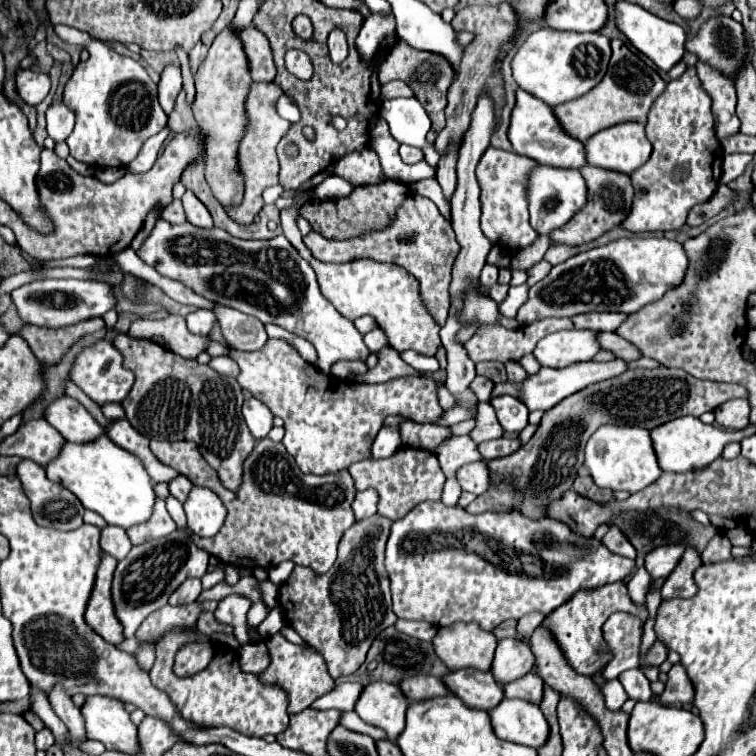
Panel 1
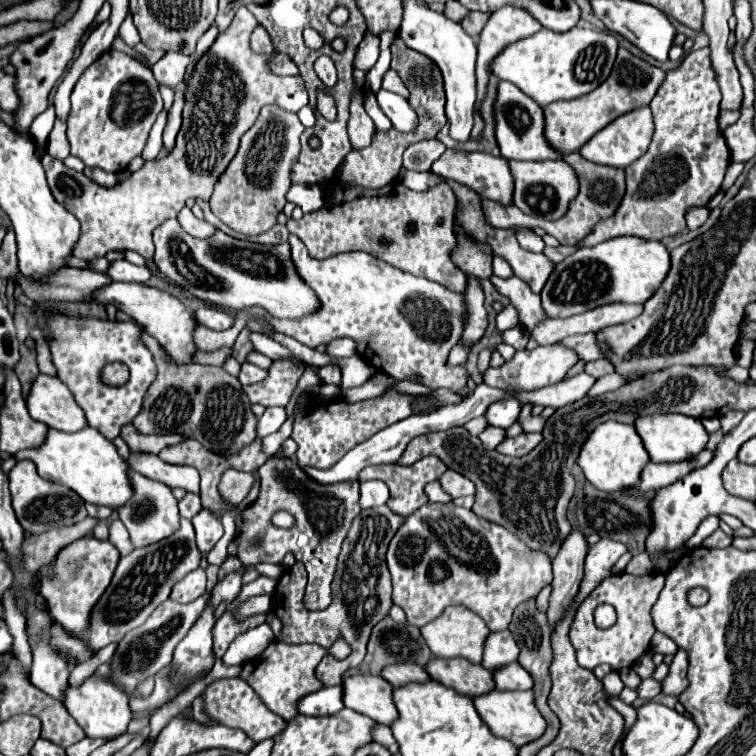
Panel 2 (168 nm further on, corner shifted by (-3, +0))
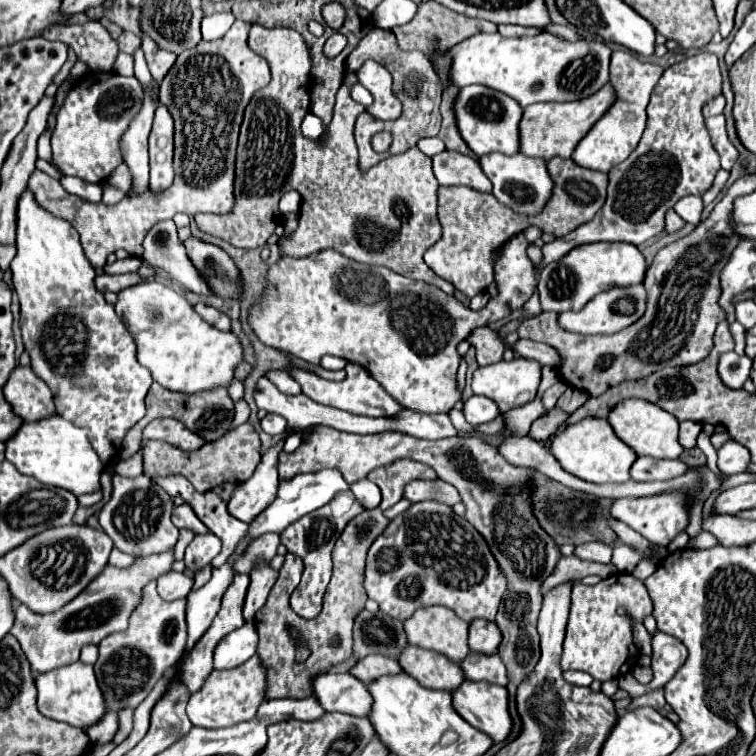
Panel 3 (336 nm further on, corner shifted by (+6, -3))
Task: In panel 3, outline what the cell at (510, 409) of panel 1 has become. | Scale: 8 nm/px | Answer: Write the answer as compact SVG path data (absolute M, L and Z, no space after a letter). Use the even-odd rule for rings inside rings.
M473 395L471 399L467 399L463 403L463 415L469 425L481 425L481 423L495 419L499 415L499 409L491 399L481 397L481 395Z

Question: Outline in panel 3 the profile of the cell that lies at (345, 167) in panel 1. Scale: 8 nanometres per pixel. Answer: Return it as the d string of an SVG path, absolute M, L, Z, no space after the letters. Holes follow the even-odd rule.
M373 27L363 37L363 41L353 49L353 53L347 57L345 71L347 73L355 73L367 59L373 59L373 61L385 65L385 69L391 73L391 77L393 77L393 93L403 103L403 113L395 121L373 119L367 111L357 117L357 121L355 121L355 143L359 147L359 167L363 171L367 167L377 165L385 157L391 157L391 155L407 151L409 147L417 145L417 141L423 139L423 137L435 137L439 133L439 125L441 125L439 103L441 103L441 93L443 93L443 83L439 83L439 77L433 71L431 59L427 55L423 55L421 51L403 51L403 49L399 49L399 45L395 43L395 35L391 31L387 31L387 29ZM377 131L391 131L393 133L393 145L385 153L375 153L373 147L371 147L371 137Z

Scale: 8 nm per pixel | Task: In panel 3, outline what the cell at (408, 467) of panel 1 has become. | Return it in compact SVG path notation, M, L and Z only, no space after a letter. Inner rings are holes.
M397 459L395 463L387 465L387 467L377 467L373 469L367 479L371 479L373 483L379 485L381 493L383 493L383 501L381 501L381 509L389 509L391 505L395 505L401 497L403 497L403 489L409 481L413 479L439 479L435 475L435 471L419 461L413 459Z

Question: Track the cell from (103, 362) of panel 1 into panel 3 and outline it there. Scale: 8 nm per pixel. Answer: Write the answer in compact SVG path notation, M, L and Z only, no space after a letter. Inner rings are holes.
M27 189L17 207L17 255L11 261L13 287L21 303L21 333L25 351L31 357L31 369L41 377L55 401L55 411L79 427L89 429L89 443L103 461L111 465L119 455L127 431L145 415L145 395L153 383L151 373L139 367L135 357L135 341L125 329L123 321L115 315L111 303L95 287L95 269L87 261L79 243L77 231L65 219L53 217L41 209L33 193Z

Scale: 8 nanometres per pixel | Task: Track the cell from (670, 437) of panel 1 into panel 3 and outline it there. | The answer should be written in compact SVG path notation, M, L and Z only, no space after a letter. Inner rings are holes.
M643 399L619 401L611 409L611 415L607 415L607 421L613 427L615 435L623 443L627 443L637 455L651 455L655 459L677 459L683 453L683 447L677 441L679 421L661 407L655 407L653 403L647 403Z

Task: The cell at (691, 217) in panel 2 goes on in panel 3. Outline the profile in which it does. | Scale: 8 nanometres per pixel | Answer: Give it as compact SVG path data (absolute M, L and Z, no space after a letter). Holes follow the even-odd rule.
M669 209L667 215L665 215L665 231L667 231L667 233L675 233L675 231L679 231L683 225L685 225L685 221L683 221L673 209Z

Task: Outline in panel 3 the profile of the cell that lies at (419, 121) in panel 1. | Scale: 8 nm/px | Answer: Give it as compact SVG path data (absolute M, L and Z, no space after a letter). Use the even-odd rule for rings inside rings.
M355 83L353 87L351 87L351 97L357 101L357 103L361 103L361 105L365 105L365 107L369 107L371 103L373 103L373 97L371 97L371 93L361 85L361 83Z

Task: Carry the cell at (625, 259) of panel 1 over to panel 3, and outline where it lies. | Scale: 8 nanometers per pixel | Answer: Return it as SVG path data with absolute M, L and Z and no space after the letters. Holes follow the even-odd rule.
M587 243L571 249L563 259L549 263L539 275L539 295L543 311L579 311L593 295L611 289L643 283L647 263L639 249L629 243Z

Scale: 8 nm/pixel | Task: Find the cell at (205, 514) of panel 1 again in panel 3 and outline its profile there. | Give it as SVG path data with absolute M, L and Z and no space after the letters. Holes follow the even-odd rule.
M207 533L207 535L197 535L187 551L185 551L185 567L187 571L191 573L197 573L201 571L203 567L211 565L213 557L221 551L221 541L219 537L215 537L213 533Z

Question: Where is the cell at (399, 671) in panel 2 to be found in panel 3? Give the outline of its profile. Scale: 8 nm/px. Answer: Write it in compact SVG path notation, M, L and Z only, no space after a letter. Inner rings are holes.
M367 655L359 663L355 663L349 673L363 683L371 683L371 681L379 679L381 675L401 673L401 667L395 659L391 659L387 655Z

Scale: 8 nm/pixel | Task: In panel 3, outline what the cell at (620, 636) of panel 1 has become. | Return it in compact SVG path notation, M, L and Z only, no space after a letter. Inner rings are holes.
M563 671L563 679L567 679L567 683L573 685L591 685L591 675L581 673L581 671Z

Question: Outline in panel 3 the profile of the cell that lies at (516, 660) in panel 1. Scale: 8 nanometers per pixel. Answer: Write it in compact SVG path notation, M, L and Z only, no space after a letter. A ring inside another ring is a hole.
M473 619L469 623L469 649L475 653L497 653L497 647L501 643L501 631L493 621L485 619Z

